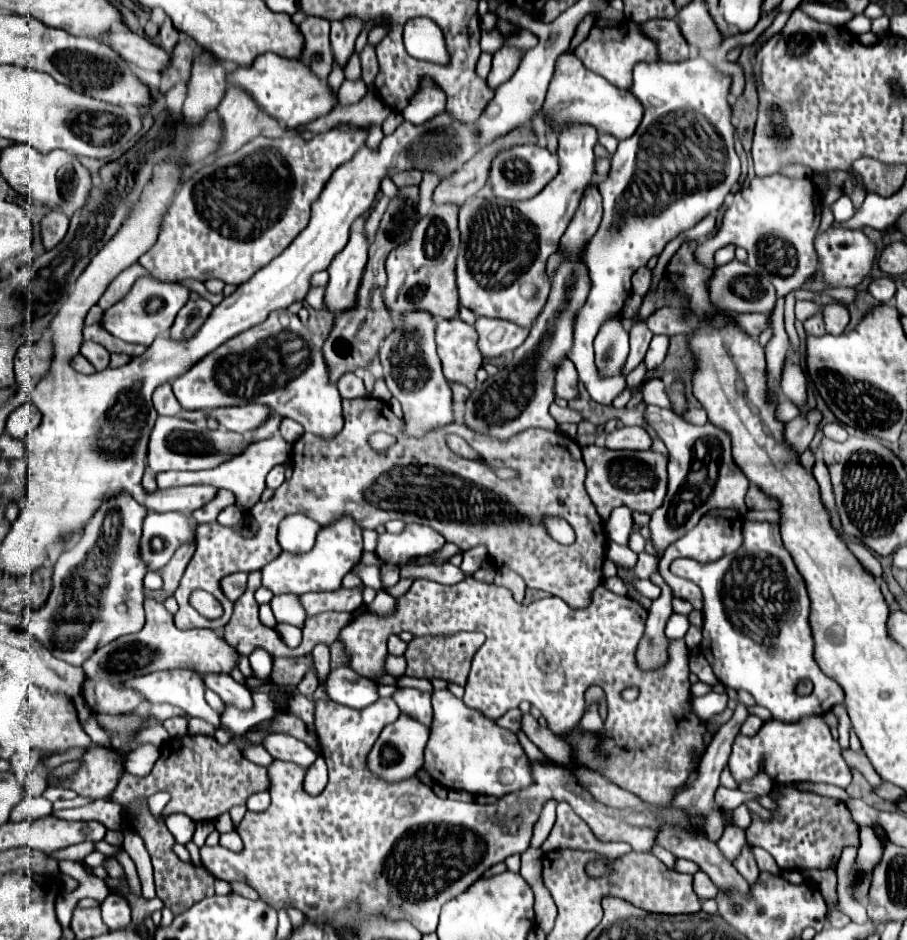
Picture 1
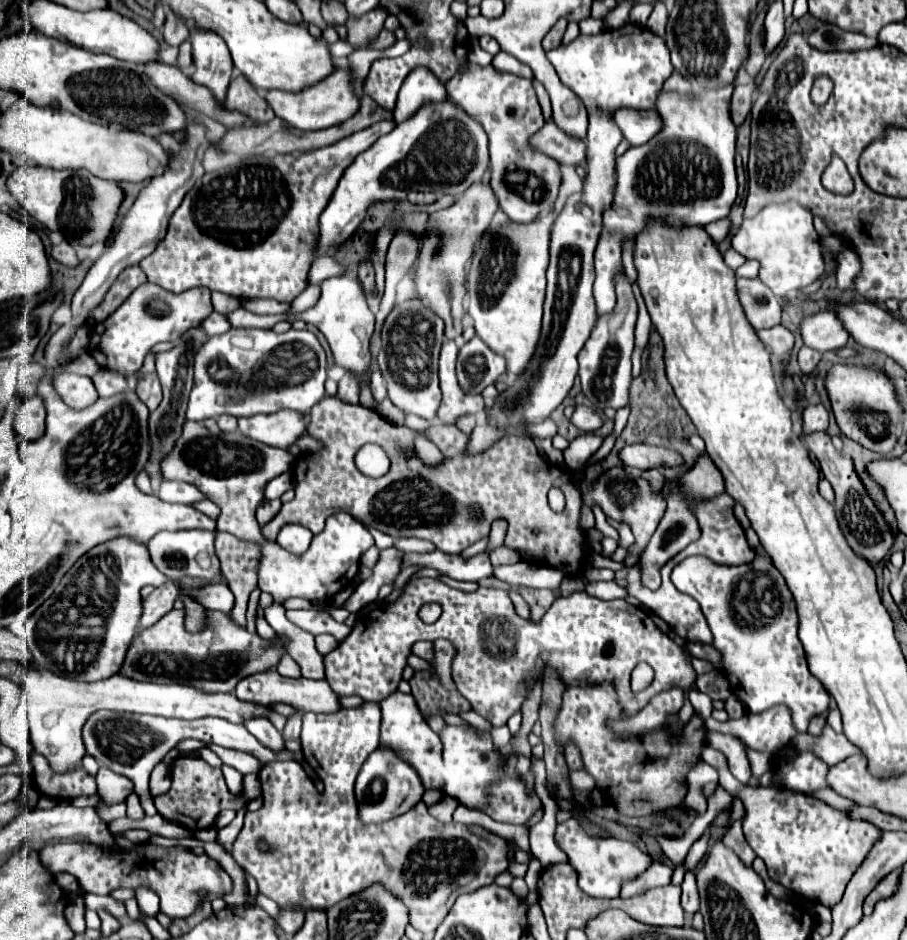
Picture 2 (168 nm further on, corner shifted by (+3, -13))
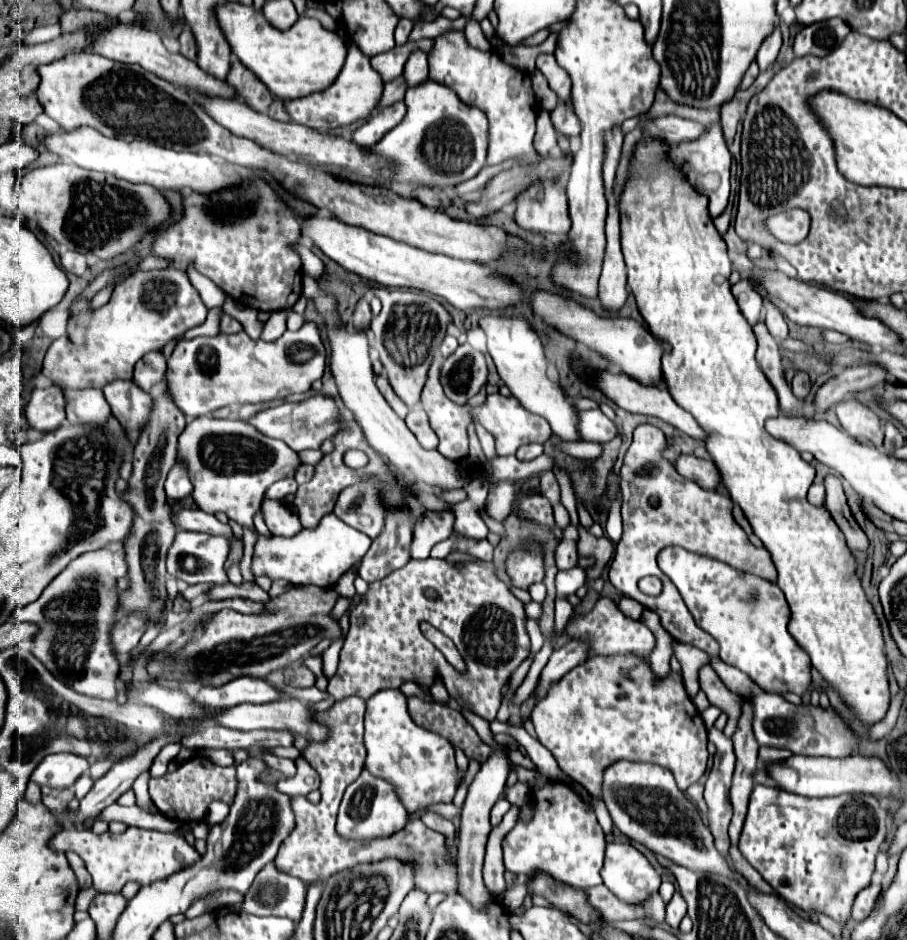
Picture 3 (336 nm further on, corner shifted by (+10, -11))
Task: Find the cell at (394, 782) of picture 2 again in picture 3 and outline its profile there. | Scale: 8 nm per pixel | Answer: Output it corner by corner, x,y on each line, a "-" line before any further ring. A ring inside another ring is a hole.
364,768
362,774
356,778
356,782
352,782
344,792
336,830
340,836
348,840
374,840
398,832
400,828
404,828
406,822
408,822
408,812
400,796
396,796
396,788
388,784
384,778
378,778

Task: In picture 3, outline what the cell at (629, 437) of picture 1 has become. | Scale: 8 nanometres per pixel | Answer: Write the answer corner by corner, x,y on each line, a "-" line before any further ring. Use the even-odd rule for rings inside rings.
682,454
670,462
676,468
676,472
680,472
680,476
698,482
702,488
714,490
720,484
720,474
716,472
716,466
710,460
700,460
696,456

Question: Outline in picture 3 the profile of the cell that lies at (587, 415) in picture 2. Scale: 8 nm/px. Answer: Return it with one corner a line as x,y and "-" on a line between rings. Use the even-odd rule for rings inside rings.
584,410
578,412
578,424
576,424
582,440
586,442
608,442
616,436
616,428
612,420
608,420
602,410

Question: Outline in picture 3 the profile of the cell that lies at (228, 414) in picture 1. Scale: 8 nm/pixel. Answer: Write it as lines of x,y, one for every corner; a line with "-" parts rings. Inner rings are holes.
314,396
302,402
274,404
268,410
262,410
252,418
248,418
248,424
252,424
264,436
284,440
294,452
300,452
306,448
320,448
322,440
332,438
332,432
336,432
336,416
338,416
338,404
334,402
334,398

